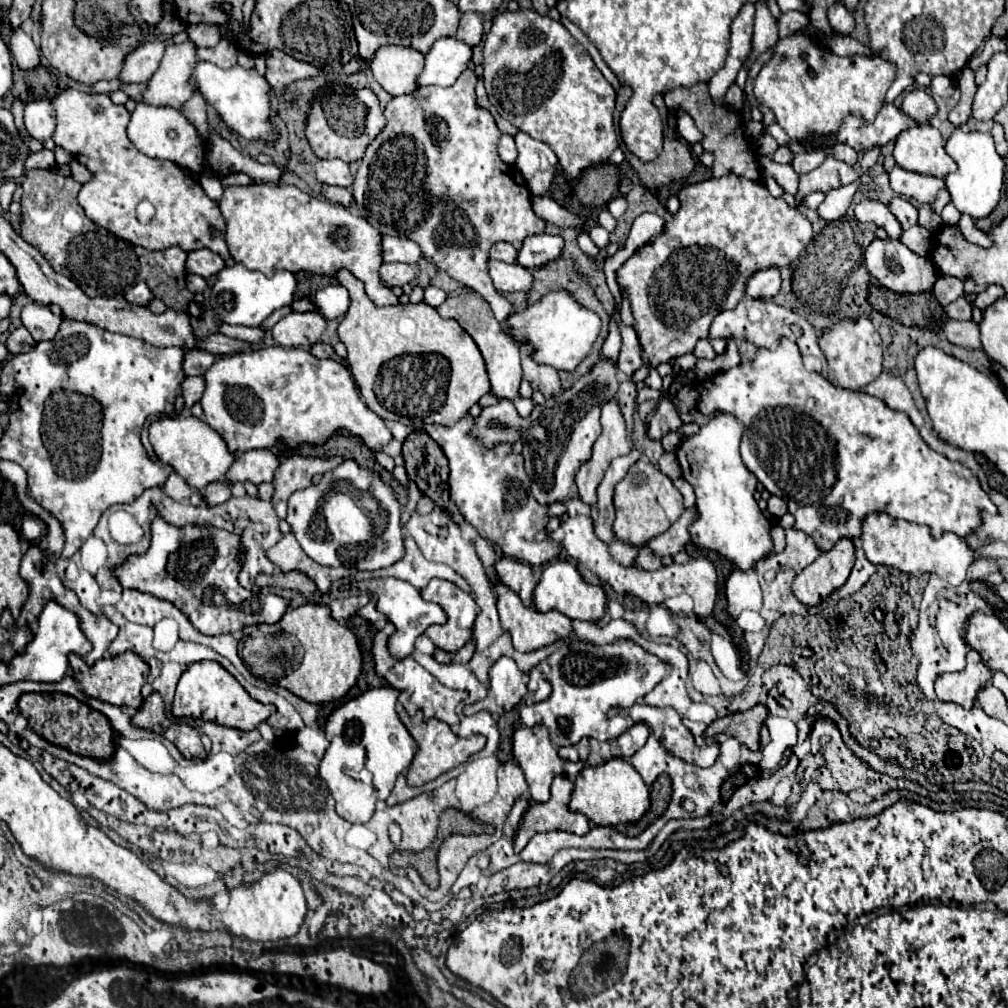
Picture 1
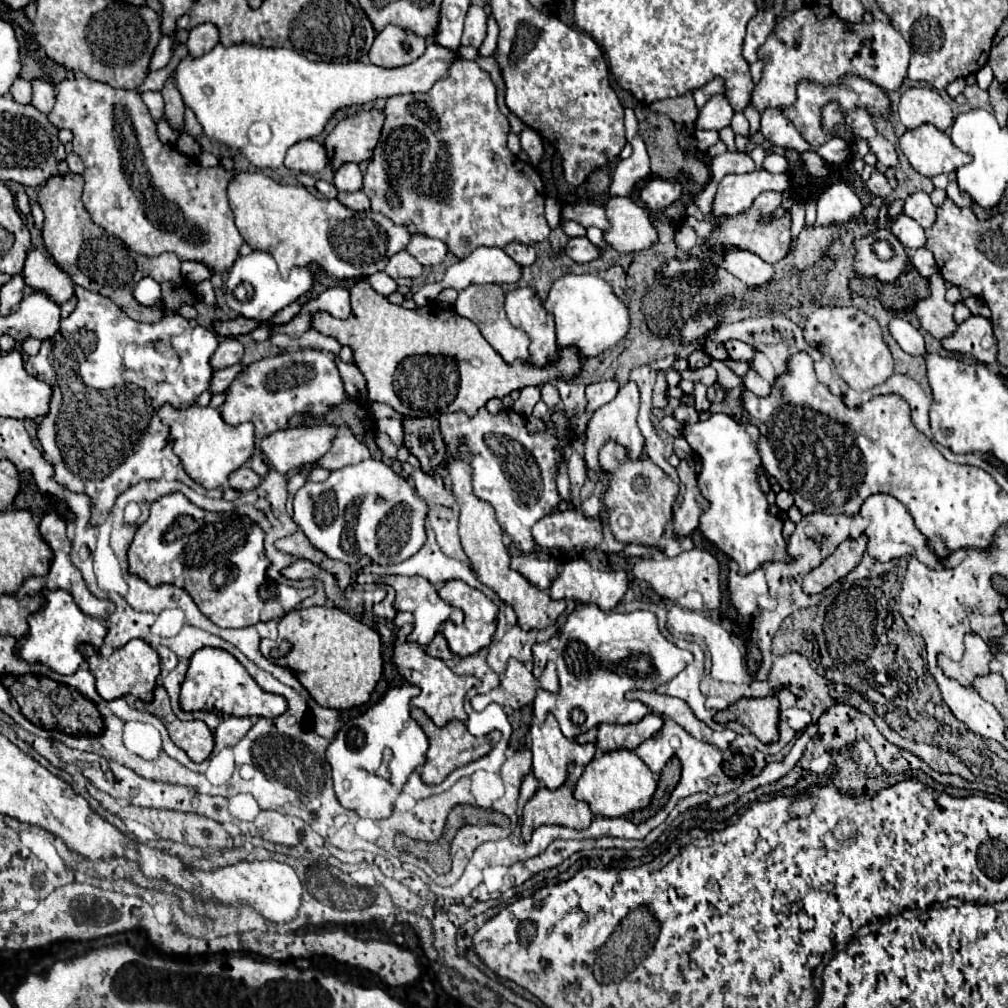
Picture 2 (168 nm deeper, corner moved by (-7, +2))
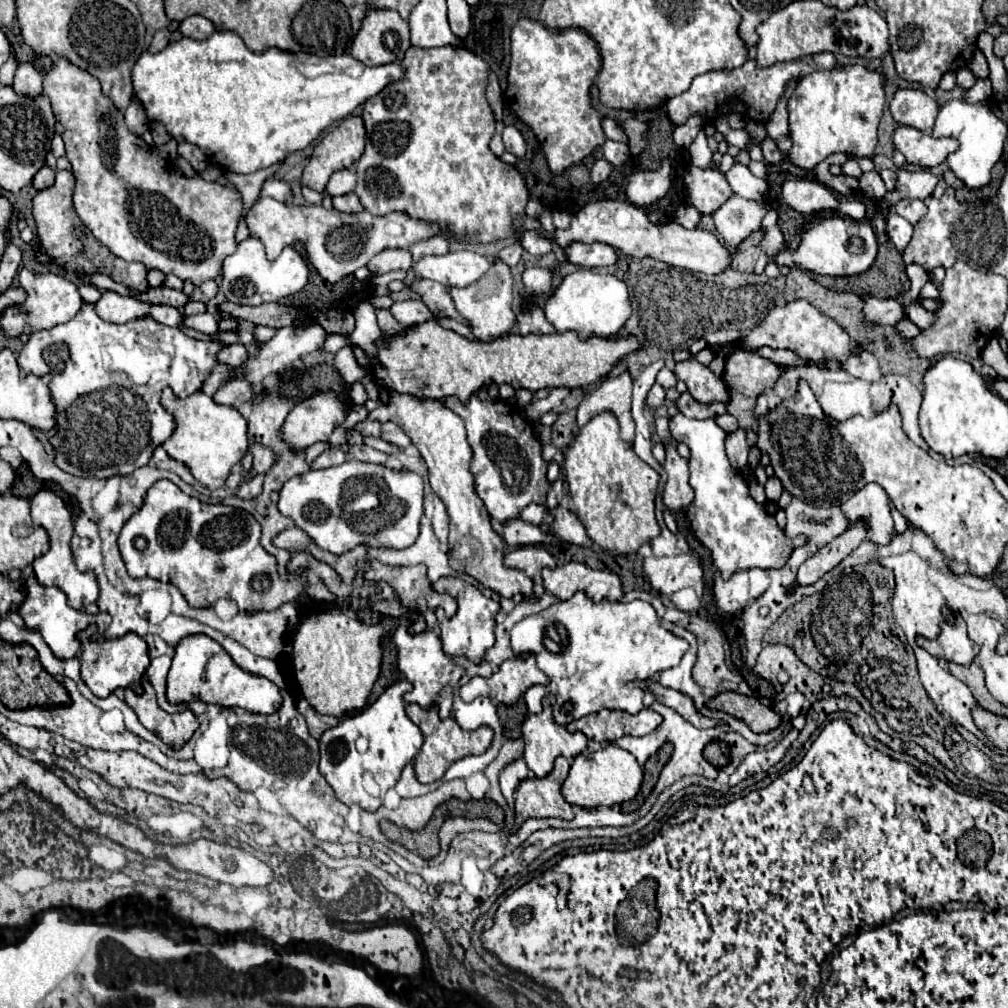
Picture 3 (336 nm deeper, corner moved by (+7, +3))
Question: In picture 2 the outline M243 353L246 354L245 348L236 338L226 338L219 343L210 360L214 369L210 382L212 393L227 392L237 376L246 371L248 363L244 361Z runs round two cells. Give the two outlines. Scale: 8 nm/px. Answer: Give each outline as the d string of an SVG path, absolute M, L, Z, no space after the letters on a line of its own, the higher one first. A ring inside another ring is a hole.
M226 338L220 342L215 354L211 356L210 365L214 370L226 369L236 363L244 361L245 348L236 338Z
M242 361L226 369L214 370L213 378L210 382L210 391L214 394L227 392L227 389L237 379L237 376L243 374L247 368L248 363Z

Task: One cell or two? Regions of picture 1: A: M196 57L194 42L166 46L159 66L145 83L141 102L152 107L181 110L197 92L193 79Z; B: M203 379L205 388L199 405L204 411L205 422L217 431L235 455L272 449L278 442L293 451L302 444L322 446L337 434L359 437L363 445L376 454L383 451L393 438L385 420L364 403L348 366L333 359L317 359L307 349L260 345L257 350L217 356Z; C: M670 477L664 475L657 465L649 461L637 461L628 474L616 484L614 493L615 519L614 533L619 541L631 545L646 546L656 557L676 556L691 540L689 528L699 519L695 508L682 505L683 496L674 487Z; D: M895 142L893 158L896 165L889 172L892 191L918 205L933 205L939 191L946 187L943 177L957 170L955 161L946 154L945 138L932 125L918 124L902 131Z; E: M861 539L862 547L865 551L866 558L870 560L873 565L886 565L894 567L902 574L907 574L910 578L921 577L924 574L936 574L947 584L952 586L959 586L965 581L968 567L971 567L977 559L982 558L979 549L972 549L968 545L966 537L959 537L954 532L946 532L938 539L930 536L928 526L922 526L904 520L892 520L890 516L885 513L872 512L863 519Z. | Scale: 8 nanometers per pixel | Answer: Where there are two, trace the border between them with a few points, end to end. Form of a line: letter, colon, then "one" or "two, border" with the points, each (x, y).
A: one
B: one
C: two, border (685, 509), (663, 532), (651, 538), (645, 545)
D: two, border (896, 164), (913, 172), (934, 174), (942, 177)
E: one

